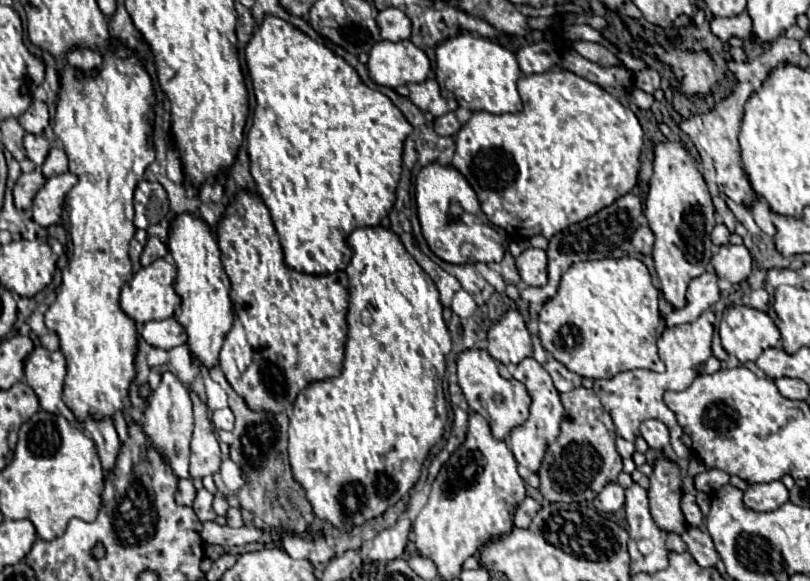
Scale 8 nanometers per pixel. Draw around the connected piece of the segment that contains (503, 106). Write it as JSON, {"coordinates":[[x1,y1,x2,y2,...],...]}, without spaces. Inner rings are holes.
{"coordinates":[[472,33,446,39,436,49,436,81,442,95,456,99,460,107,470,111,488,111,496,115,522,111,522,101,516,89,520,73,522,71,512,51,496,41,476,37]]}

